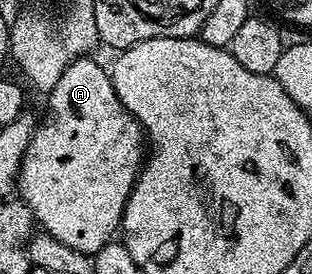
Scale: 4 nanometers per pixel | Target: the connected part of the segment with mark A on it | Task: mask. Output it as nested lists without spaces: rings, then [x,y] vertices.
[[[81,57],[75,59],[62,77],[58,77],[58,85],[54,85],[54,89],[50,92],[52,99],[48,103],[48,112],[45,113],[44,119],[39,120],[38,126],[30,137],[30,145],[24,153],[24,159],[20,162],[20,171],[18,174],[18,195],[19,198],[32,210],[32,218],[50,237],[54,237],[62,245],[66,245],[75,251],[81,251],[87,255],[93,256],[98,249],[102,249],[107,243],[113,242],[112,235],[121,230],[122,220],[124,218],[124,206],[130,197],[132,187],[136,183],[136,177],[140,174],[142,160],[146,155],[146,136],[140,130],[140,122],[133,117],[127,109],[122,105],[122,101],[118,97],[118,93],[112,84],[112,76],[107,70],[104,71],[95,63],[94,60],[88,59],[92,57]]]

